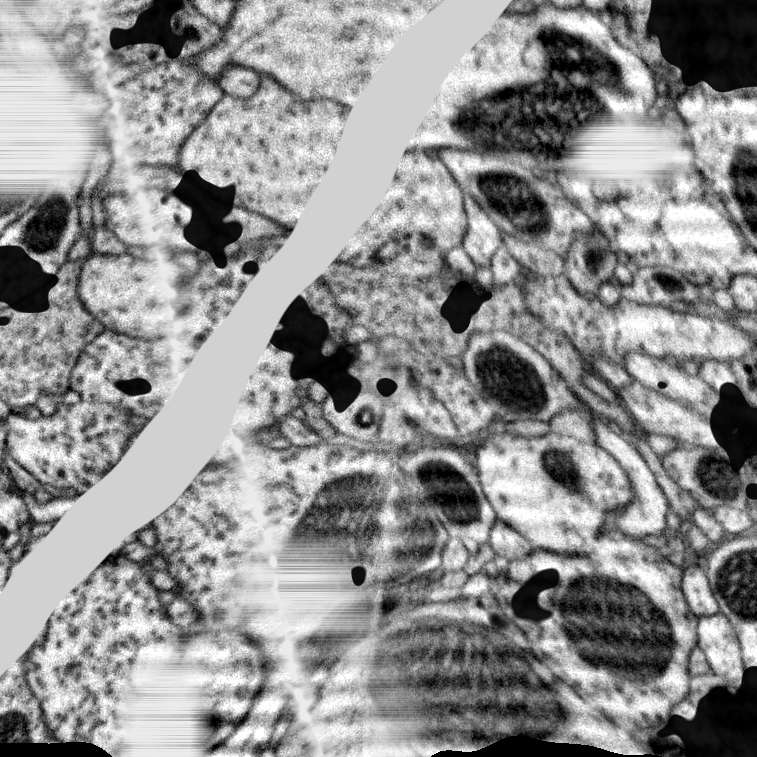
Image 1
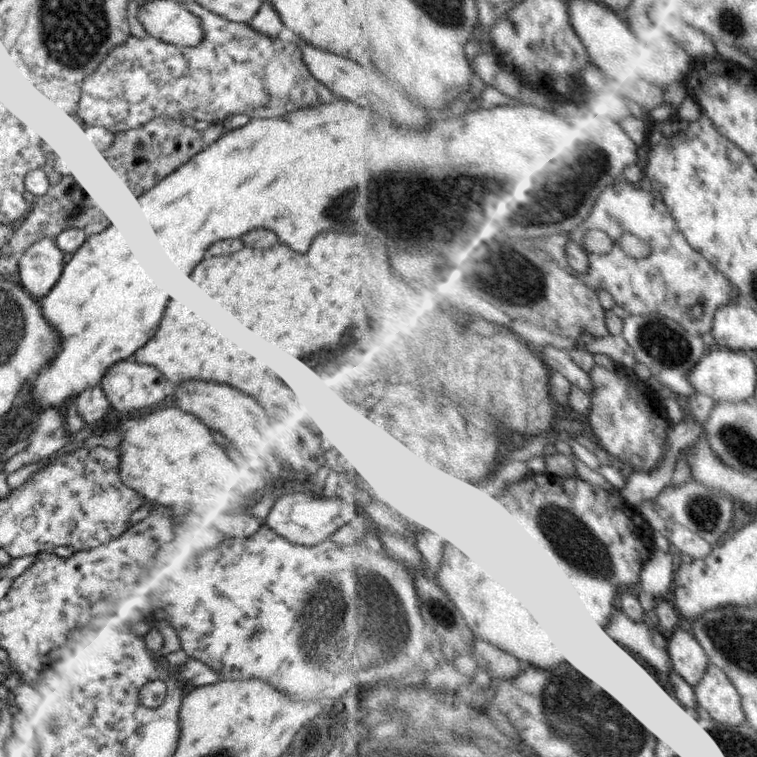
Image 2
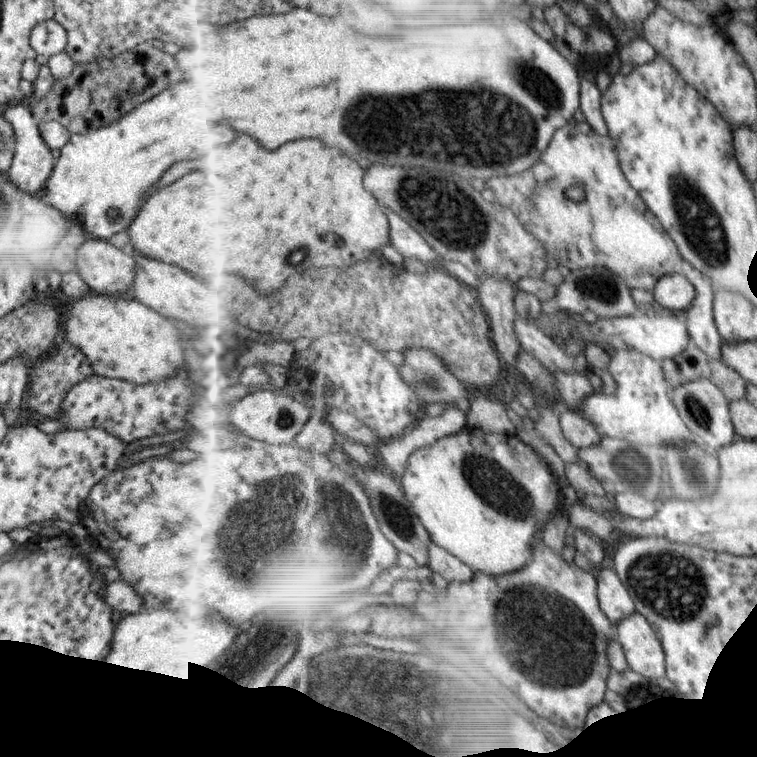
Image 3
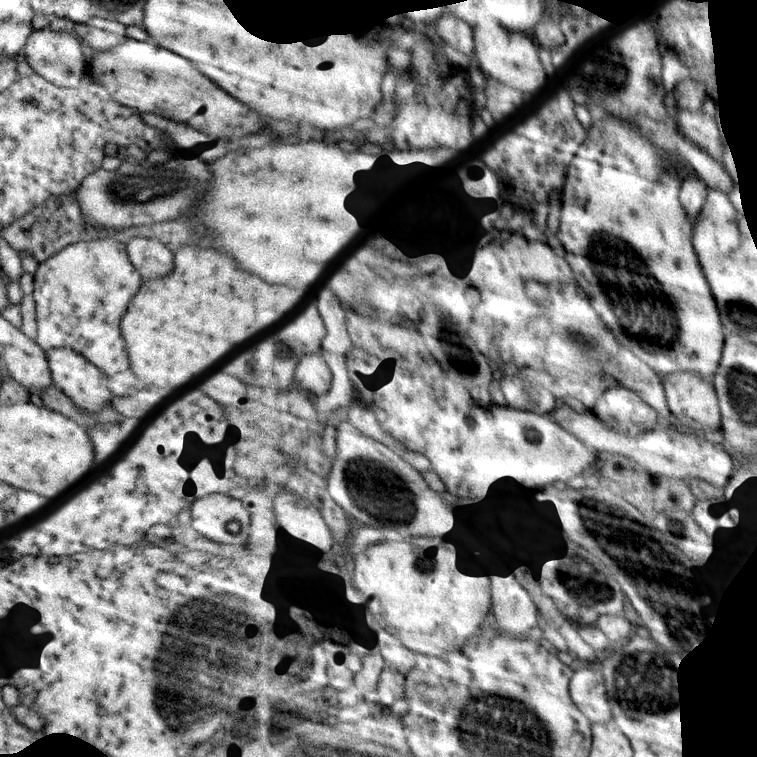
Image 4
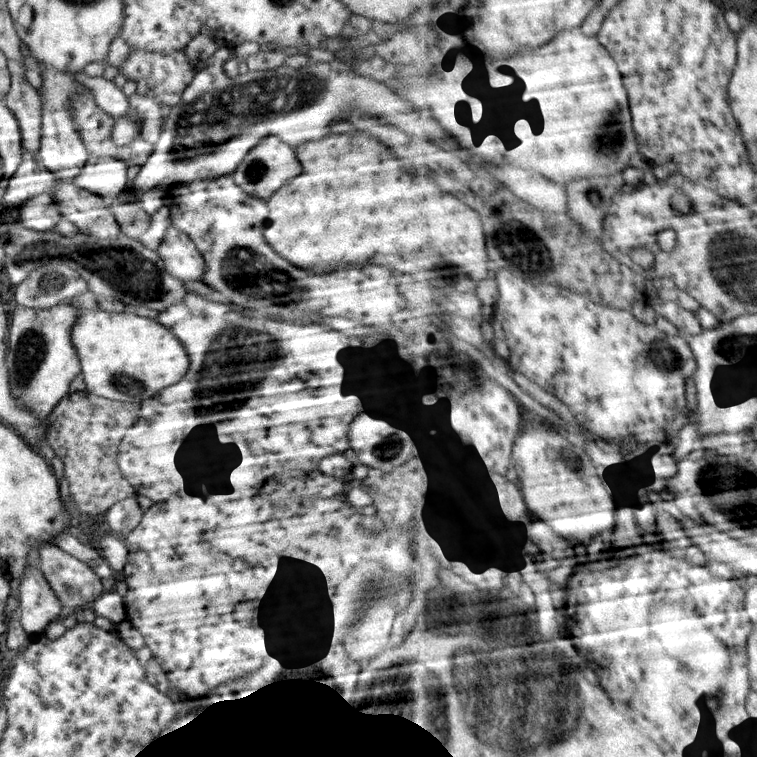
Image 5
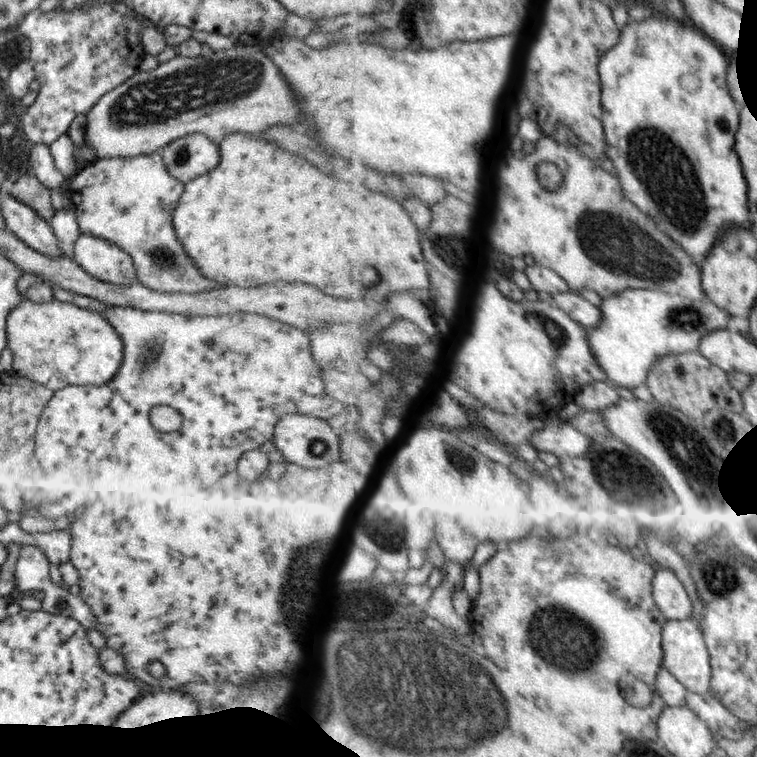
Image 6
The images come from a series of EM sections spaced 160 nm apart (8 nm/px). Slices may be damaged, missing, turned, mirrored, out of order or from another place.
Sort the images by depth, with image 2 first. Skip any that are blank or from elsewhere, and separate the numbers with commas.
2, 3, 1, 4, 6, 5

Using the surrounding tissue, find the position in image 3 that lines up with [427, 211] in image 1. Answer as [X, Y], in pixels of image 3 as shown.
[343, 210]

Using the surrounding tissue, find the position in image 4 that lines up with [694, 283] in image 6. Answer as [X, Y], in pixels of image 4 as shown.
[664, 387]

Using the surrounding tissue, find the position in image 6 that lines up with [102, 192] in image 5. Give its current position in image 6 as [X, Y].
[17, 180]

